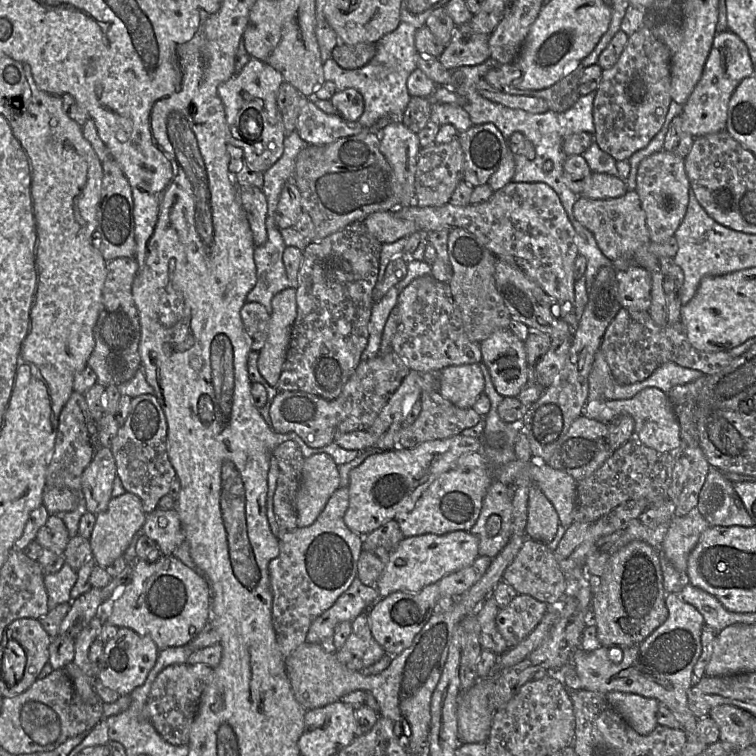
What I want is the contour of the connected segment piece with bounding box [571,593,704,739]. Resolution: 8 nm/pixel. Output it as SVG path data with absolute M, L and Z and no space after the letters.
M668 593L665 605L667 619L645 640L630 647L611 648L614 649L612 655L618 660L610 658L607 647L600 646L592 652L585 652L579 646L573 652L571 662L580 678L582 689L601 694L618 691L653 698L674 714L688 739L697 738L698 719L688 708L687 693L694 684L693 668L702 650L704 619L695 607L677 593Z

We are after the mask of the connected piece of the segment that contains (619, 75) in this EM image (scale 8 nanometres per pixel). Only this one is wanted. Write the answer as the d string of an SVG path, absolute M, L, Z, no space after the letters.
M676 1L667 8L659 9L659 13L646 12L646 24L629 36L618 61L612 67L603 70L601 82L596 90L593 104L594 141L616 161L628 160L632 154L648 145L662 128L672 101L671 53L669 48L654 35L652 25L657 22L657 17L658 21L681 24L681 3Z

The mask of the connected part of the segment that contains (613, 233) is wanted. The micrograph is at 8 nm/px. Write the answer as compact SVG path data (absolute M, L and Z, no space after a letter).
M628 190L625 195L613 199L579 196L573 213L577 221L592 232L599 249L611 261L632 256L641 246L648 245L651 241L646 215L636 190Z

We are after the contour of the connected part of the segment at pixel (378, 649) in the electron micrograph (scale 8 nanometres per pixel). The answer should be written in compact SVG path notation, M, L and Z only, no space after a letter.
M361 613L351 621L351 628L345 644L335 654L345 667L361 671L379 661L386 652L372 635L368 613Z

